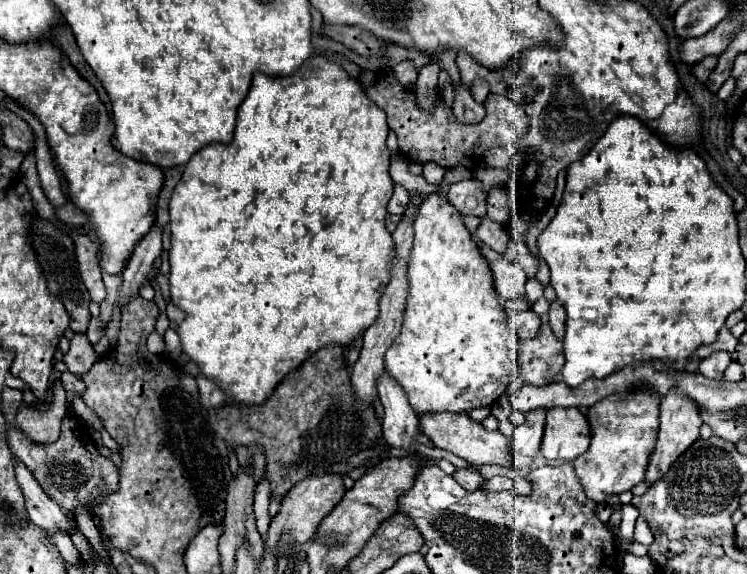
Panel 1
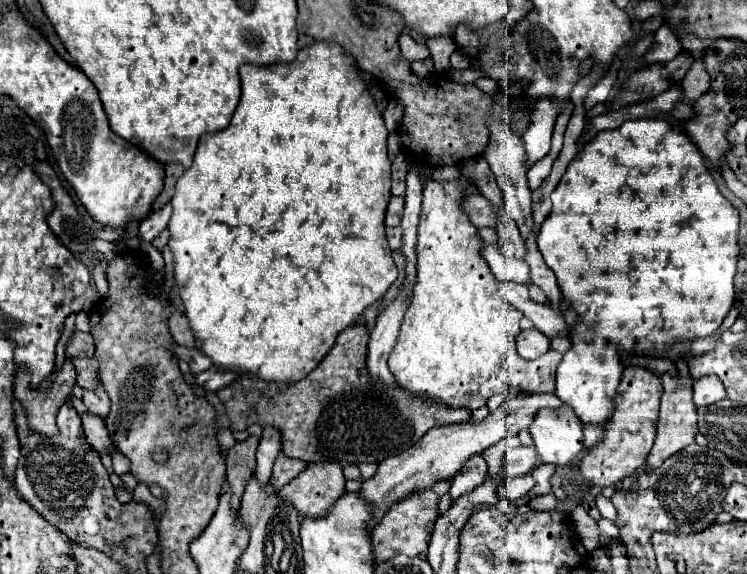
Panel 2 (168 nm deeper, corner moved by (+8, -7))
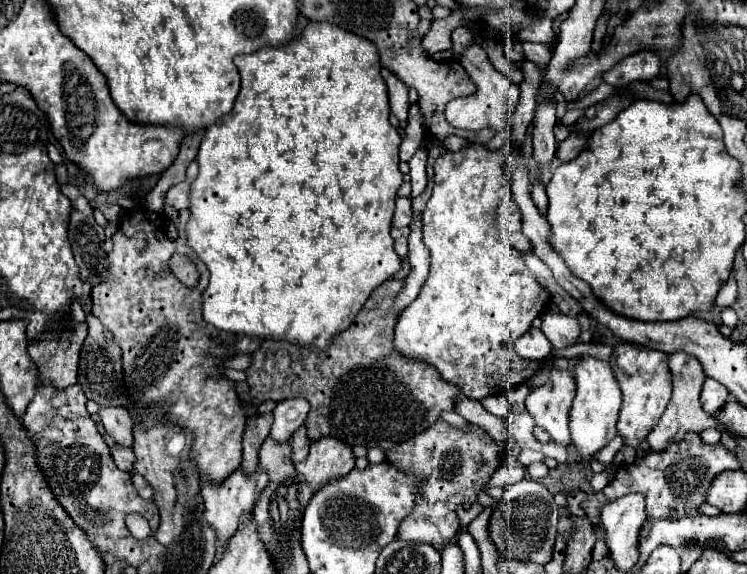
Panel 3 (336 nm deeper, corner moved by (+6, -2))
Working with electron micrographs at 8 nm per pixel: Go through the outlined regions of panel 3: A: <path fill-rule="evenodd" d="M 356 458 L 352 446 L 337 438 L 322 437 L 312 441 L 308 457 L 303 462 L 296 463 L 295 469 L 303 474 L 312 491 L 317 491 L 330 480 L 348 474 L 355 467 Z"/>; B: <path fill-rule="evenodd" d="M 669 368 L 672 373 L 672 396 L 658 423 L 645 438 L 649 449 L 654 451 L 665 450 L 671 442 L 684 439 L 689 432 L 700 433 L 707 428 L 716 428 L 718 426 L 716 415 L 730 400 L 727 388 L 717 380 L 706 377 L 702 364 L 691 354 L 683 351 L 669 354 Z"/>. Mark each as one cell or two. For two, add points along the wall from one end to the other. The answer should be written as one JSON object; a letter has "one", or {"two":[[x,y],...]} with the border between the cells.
{"A":"one","B":{"two":[[707,377],[702,384],[699,401],[701,407],[709,415],[715,416]]}}

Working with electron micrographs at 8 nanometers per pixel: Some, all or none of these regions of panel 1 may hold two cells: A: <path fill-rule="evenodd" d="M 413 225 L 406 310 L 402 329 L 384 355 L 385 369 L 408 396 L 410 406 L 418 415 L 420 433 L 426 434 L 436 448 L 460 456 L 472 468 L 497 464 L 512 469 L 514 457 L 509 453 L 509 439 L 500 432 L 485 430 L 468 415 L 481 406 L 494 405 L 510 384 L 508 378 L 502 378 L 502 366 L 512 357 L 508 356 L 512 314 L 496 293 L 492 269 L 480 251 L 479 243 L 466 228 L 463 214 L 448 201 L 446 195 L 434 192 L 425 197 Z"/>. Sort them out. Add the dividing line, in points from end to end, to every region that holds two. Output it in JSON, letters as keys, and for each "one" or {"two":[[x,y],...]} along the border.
{"A":{"two":[[467,413],[435,411],[418,415]]}}

